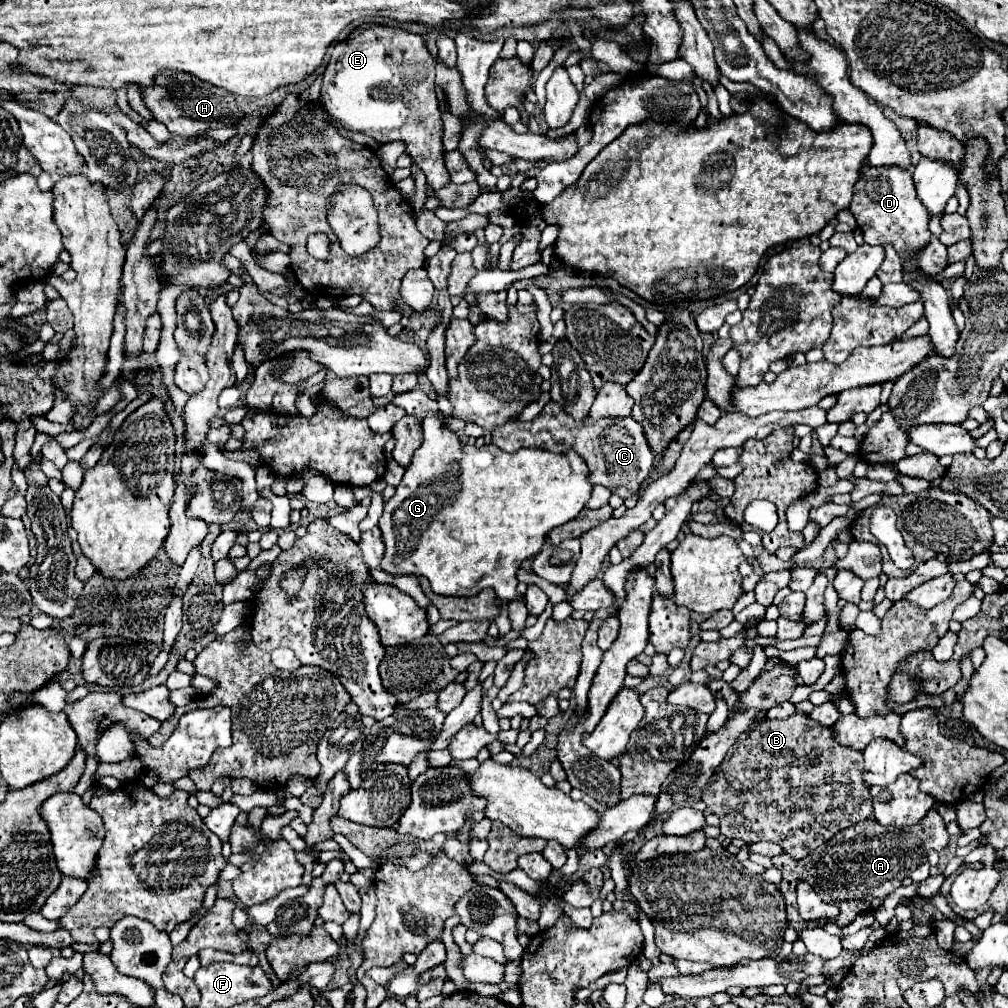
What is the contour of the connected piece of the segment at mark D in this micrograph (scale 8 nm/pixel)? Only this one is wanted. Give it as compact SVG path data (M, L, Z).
M870 167L868 171L864 171L856 183L850 211L856 217L856 223L864 235L864 243L892 245L898 251L900 259L914 261L916 255L930 243L930 217L922 201L916 197L912 175L908 171L892 167Z

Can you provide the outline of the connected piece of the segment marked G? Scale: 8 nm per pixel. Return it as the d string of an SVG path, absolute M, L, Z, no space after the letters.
M430 411L422 423L422 445L414 451L414 459L410 463L410 467L406 469L404 477L402 477L402 483L396 487L396 493L392 499L388 499L384 503L384 513L380 517L380 531L382 531L382 537L384 537L384 545L386 545L386 553L384 553L384 559L382 559L382 569L390 575L424 575L434 593L440 593L440 595L456 595L456 597L470 597L474 593L478 593L480 589L484 587L492 587L496 591L496 595L504 601L520 601L522 595L516 591L516 585L518 585L518 579L516 579L516 571L520 567L520 563L532 555L536 555L542 545L544 545L544 539L548 535L548 531L552 531L554 527L560 527L568 521L572 521L574 517L578 517L578 513L586 507L588 499L592 495L592 483L588 481L588 467L586 463L582 461L582 457L578 453L574 453L574 449L566 449L564 453L552 453L548 449L518 449L514 453L506 453L502 449L498 449L496 445L482 445L482 447L476 447L476 445L464 445L458 435L448 427L448 419L440 413L440 411Z

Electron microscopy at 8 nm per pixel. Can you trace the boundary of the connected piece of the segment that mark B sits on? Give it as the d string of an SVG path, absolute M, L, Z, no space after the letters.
M802 711L786 719L766 717L734 743L702 793L702 801L708 811L720 819L722 835L732 839L738 837L746 843L772 841L790 857L804 859L834 833L872 817L870 787L862 779L862 759L862 751L842 747L836 741L834 727L820 725Z

